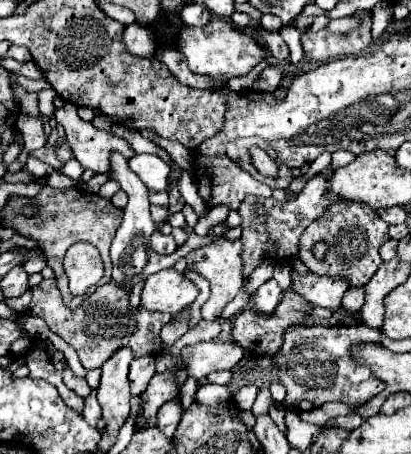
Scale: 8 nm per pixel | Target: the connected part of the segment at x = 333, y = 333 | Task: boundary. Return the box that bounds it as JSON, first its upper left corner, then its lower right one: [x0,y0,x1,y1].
[273,323,383,411]

